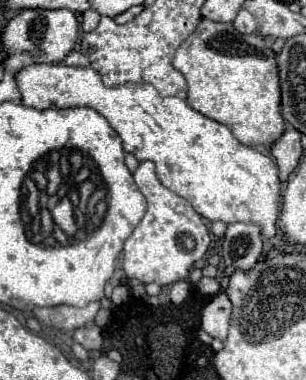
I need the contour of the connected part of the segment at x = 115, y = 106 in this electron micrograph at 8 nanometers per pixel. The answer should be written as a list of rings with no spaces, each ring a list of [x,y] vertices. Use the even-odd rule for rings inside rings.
[[[28,65],[18,75],[18,89],[22,93],[22,103],[34,109],[62,109],[62,107],[90,107],[102,113],[112,129],[122,137],[124,151],[134,153],[138,161],[154,161],[158,169],[158,179],[164,187],[172,189],[190,205],[194,211],[208,221],[224,221],[224,223],[256,223],[260,227],[262,237],[272,239],[278,233],[278,207],[282,199],[282,181],[278,179],[276,161],[248,145],[242,145],[232,131],[194,111],[180,97],[160,97],[152,85],[146,83],[126,83],[120,87],[104,87],[102,77],[90,67],[68,67],[60,65]]]

